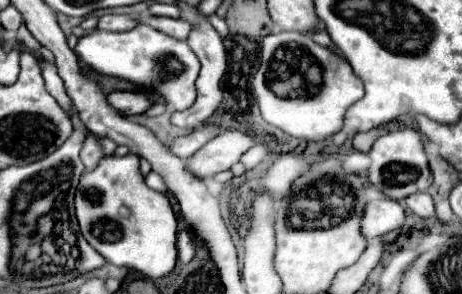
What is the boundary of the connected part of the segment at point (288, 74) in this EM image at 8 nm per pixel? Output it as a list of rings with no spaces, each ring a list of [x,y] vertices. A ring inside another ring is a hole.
[[[299,32],[269,34],[263,40],[261,66],[253,78],[253,90],[265,122],[307,142],[321,142],[337,134],[343,128],[347,108],[363,98],[363,82],[355,76],[349,62]]]

